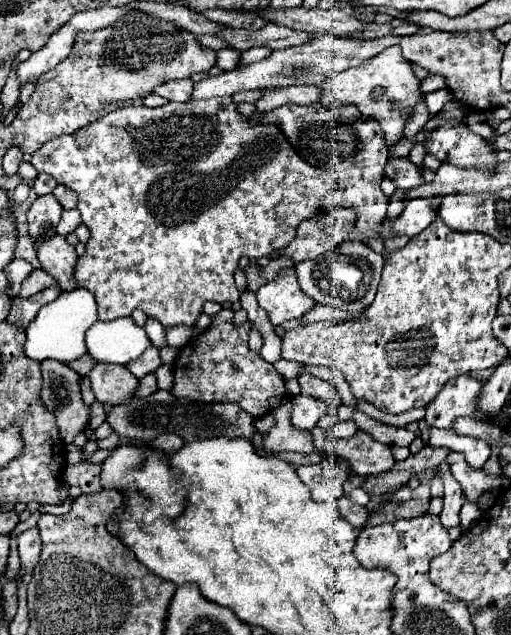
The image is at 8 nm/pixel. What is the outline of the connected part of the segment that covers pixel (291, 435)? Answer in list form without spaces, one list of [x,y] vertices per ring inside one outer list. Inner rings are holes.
[[[286,400],[282,406],[274,410],[276,426],[264,436],[262,448],[270,452],[298,452],[298,454],[312,454],[316,452],[312,444],[310,432],[300,432],[290,424],[290,402]]]

